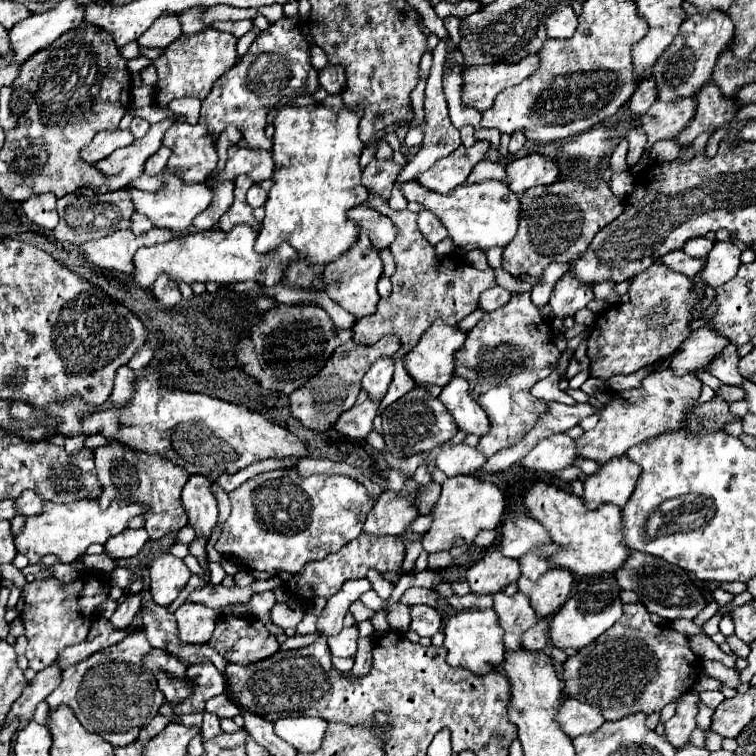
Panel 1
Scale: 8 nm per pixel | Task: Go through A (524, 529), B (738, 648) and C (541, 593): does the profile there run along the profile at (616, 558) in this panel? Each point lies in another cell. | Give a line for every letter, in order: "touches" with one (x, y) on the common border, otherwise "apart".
A: touches (543, 527)
B: apart
C: touches (566, 569)

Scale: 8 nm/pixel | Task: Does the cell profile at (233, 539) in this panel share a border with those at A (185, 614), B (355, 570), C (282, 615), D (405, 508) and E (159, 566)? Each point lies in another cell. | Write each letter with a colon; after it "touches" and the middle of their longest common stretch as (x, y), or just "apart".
A: apart
B: touches (327, 555)
C: apart
D: touches (366, 516)
E: apart

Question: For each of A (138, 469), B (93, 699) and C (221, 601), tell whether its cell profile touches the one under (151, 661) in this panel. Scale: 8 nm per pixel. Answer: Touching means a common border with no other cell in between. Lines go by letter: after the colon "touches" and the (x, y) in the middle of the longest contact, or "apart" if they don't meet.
A: apart
B: touches (157, 686)
C: apart

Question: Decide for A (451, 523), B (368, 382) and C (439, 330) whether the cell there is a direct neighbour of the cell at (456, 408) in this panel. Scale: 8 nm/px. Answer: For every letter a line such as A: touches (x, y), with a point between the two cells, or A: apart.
A: apart
B: apart
C: touches (449, 382)

